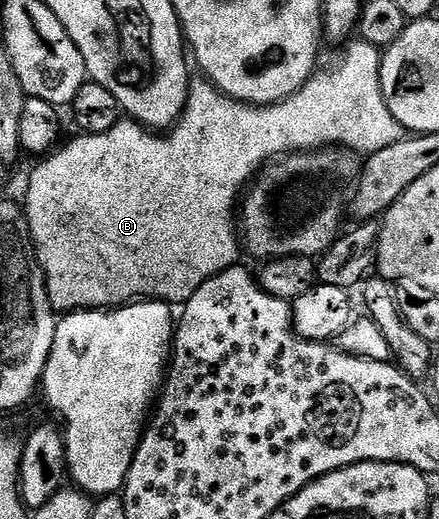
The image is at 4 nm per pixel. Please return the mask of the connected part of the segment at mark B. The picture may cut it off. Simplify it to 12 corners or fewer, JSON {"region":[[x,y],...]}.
{"region":[[360,40],[282,102],[189,84],[29,174],[54,311],[184,304],[266,162],[406,137]]}

